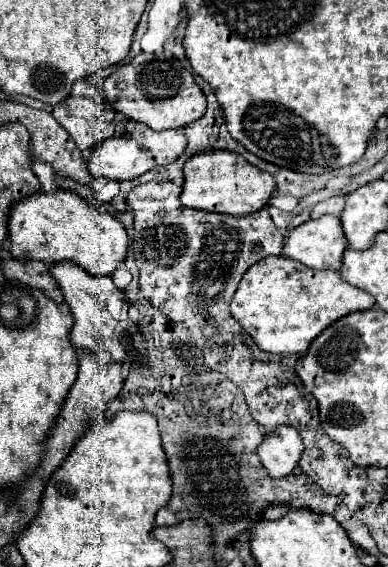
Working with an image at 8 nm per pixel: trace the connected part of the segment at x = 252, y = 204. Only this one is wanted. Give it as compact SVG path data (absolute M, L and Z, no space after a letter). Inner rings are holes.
M203 150L185 162L185 182L181 192L181 204L197 210L223 212L231 216L247 216L267 206L275 190L271 174L249 164L241 154L229 150Z

